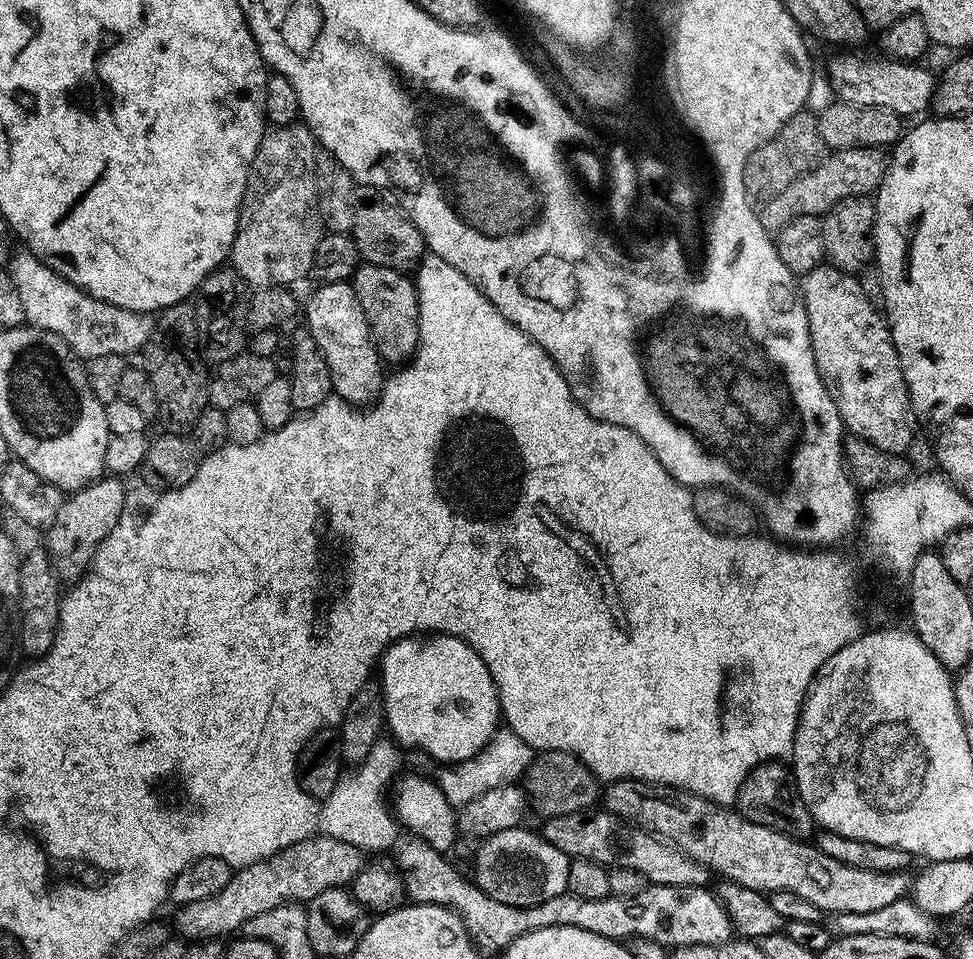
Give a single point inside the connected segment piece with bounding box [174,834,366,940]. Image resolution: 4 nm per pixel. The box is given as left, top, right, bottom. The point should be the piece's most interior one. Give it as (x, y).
(298, 873)

